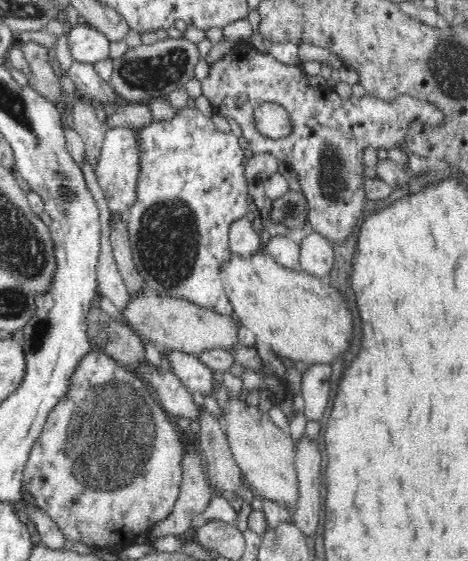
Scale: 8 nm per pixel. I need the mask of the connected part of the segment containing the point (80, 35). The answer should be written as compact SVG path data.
M89 24L74 25L64 42L77 62L94 64L109 58L110 42Z

